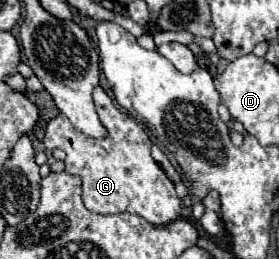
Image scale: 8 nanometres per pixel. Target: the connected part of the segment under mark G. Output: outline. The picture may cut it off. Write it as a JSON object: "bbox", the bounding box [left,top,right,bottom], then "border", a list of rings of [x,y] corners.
{"bbox":[44,87,182,225],"border":[[[94,87],[96,113],[106,127],[104,139],[94,139],[70,125],[64,115],[48,121],[44,145],[46,149],[60,147],[66,153],[66,171],[82,179],[84,205],[100,215],[108,213],[136,213],[152,225],[166,225],[180,217],[182,201],[174,191],[174,183],[166,177],[162,167],[150,155],[150,137],[142,123],[134,121],[114,107],[112,99],[102,87]]]}

